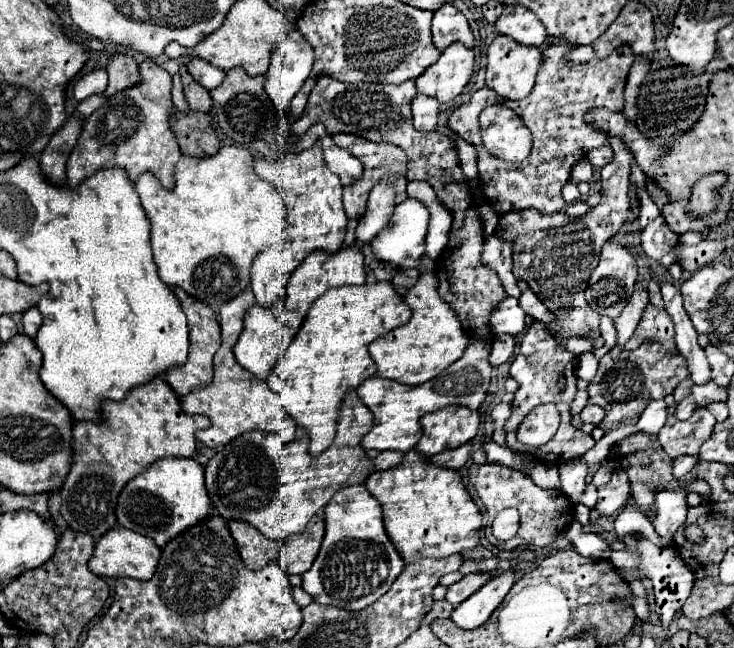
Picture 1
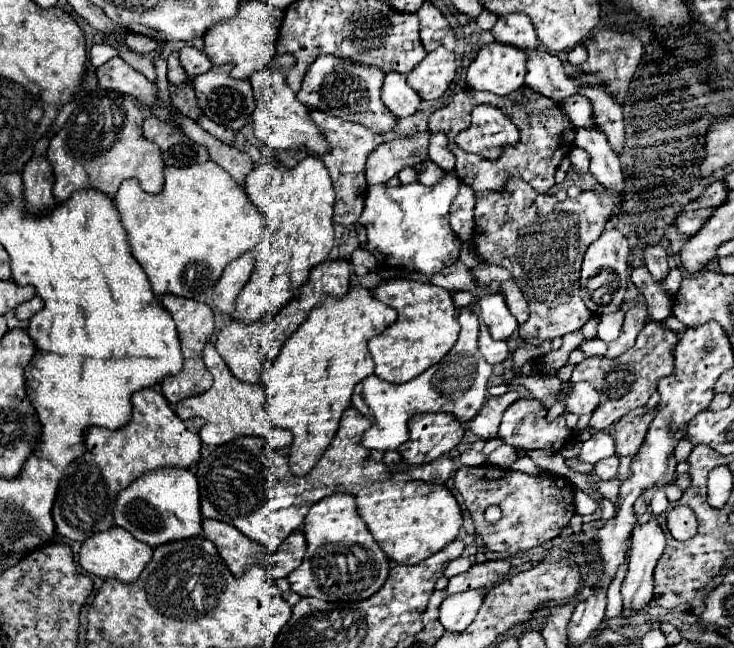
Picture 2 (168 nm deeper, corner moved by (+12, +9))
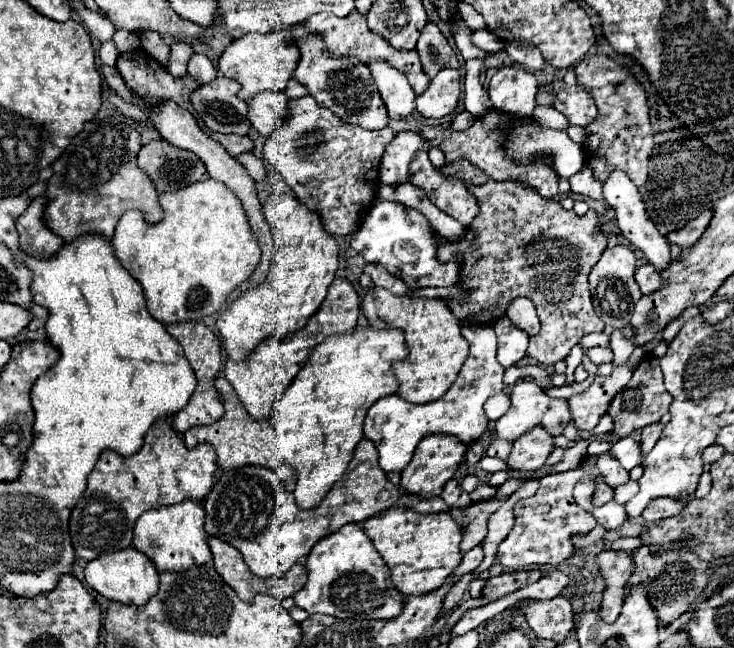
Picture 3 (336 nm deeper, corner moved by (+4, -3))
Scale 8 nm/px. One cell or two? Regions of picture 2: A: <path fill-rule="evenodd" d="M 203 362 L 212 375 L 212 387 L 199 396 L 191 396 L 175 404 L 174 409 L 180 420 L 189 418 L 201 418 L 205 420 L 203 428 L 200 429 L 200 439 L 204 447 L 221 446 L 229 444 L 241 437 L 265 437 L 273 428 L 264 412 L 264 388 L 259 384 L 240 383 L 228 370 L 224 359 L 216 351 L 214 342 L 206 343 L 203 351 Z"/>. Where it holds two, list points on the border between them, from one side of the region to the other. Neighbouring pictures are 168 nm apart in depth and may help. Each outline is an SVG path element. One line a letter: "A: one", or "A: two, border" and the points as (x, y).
A: one

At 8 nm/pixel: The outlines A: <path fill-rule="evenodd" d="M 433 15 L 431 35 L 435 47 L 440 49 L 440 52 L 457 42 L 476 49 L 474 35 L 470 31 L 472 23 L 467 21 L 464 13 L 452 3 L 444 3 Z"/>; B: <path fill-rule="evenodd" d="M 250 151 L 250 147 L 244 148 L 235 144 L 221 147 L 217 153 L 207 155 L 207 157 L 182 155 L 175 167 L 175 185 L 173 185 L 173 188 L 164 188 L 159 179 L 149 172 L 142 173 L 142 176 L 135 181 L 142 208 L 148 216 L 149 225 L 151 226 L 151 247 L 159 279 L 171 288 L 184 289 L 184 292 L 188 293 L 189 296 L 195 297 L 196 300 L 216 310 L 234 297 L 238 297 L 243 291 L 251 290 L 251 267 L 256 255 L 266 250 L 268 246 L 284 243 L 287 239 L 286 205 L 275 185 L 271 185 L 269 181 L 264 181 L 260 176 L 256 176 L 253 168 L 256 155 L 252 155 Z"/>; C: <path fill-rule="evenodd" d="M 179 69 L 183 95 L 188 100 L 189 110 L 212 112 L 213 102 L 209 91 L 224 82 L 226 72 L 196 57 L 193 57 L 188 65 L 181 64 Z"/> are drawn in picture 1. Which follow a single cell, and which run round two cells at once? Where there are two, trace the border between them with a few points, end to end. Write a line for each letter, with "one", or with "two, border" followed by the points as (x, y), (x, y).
A: one
B: one
C: two, border (187, 65), (186, 69), (189, 74), (208, 92)

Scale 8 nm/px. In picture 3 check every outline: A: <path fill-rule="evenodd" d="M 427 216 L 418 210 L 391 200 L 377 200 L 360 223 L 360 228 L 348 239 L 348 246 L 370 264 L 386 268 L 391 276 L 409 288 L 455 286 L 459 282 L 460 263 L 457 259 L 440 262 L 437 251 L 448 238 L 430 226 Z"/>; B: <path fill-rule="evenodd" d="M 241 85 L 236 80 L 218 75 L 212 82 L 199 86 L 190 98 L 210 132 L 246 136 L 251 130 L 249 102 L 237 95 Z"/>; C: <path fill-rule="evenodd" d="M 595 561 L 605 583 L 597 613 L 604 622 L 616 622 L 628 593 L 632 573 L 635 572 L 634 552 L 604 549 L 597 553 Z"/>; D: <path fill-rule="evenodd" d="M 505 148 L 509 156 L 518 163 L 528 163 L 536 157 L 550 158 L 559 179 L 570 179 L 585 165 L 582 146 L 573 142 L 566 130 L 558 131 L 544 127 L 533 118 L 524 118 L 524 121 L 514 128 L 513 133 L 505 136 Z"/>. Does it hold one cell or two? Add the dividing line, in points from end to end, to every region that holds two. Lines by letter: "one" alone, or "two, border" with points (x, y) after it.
A: one
B: one
C: one
D: one

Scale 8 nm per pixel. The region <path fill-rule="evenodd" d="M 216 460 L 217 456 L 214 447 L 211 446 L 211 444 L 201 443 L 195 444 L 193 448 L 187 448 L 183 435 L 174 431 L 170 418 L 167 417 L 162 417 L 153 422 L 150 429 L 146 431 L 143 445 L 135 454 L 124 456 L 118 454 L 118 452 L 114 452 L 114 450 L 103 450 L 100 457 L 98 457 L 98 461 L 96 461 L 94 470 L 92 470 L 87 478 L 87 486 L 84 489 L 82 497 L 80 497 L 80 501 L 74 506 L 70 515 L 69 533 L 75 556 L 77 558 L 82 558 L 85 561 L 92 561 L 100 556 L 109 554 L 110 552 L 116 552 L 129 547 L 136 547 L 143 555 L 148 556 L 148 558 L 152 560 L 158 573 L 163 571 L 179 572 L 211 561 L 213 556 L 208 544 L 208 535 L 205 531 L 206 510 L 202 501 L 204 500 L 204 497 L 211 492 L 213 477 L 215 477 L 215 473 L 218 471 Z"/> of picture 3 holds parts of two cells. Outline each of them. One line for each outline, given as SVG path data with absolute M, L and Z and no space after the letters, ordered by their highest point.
M167 417L153 422L146 431L143 445L135 454L124 456L114 450L103 450L94 470L87 478L87 486L80 501L70 515L69 533L75 556L92 561L110 552L133 547L134 525L146 510L181 503L189 497L202 502L211 492L213 477L218 471L216 460L217 456L211 444L201 443L195 444L193 448L187 448L183 435L174 431L170 418Z
M191 497L183 500L181 503L146 510L146 512L143 512L143 515L138 517L134 525L133 547L136 547L143 555L148 556L152 560L158 573L163 571L179 572L197 565L206 564L206 562L213 559L213 556L208 544L208 535L205 531L205 518L206 510L203 503L191 499Z

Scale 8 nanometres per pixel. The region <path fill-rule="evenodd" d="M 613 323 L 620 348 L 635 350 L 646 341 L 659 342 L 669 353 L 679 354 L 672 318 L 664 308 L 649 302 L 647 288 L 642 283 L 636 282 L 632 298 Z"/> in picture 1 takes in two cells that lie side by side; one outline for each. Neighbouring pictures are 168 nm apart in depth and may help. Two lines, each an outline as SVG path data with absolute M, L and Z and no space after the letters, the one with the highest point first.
M636 282L635 289L632 292L632 298L629 298L629 302L622 311L622 314L613 320L618 334L617 344L620 348L625 348L625 343L635 333L635 329L642 318L642 312L648 306L648 302L647 288L642 283Z
M648 302L642 312L642 318L631 339L625 343L625 349L635 350L642 343L659 342L671 354L679 354L675 339L672 318L664 308L656 307Z

